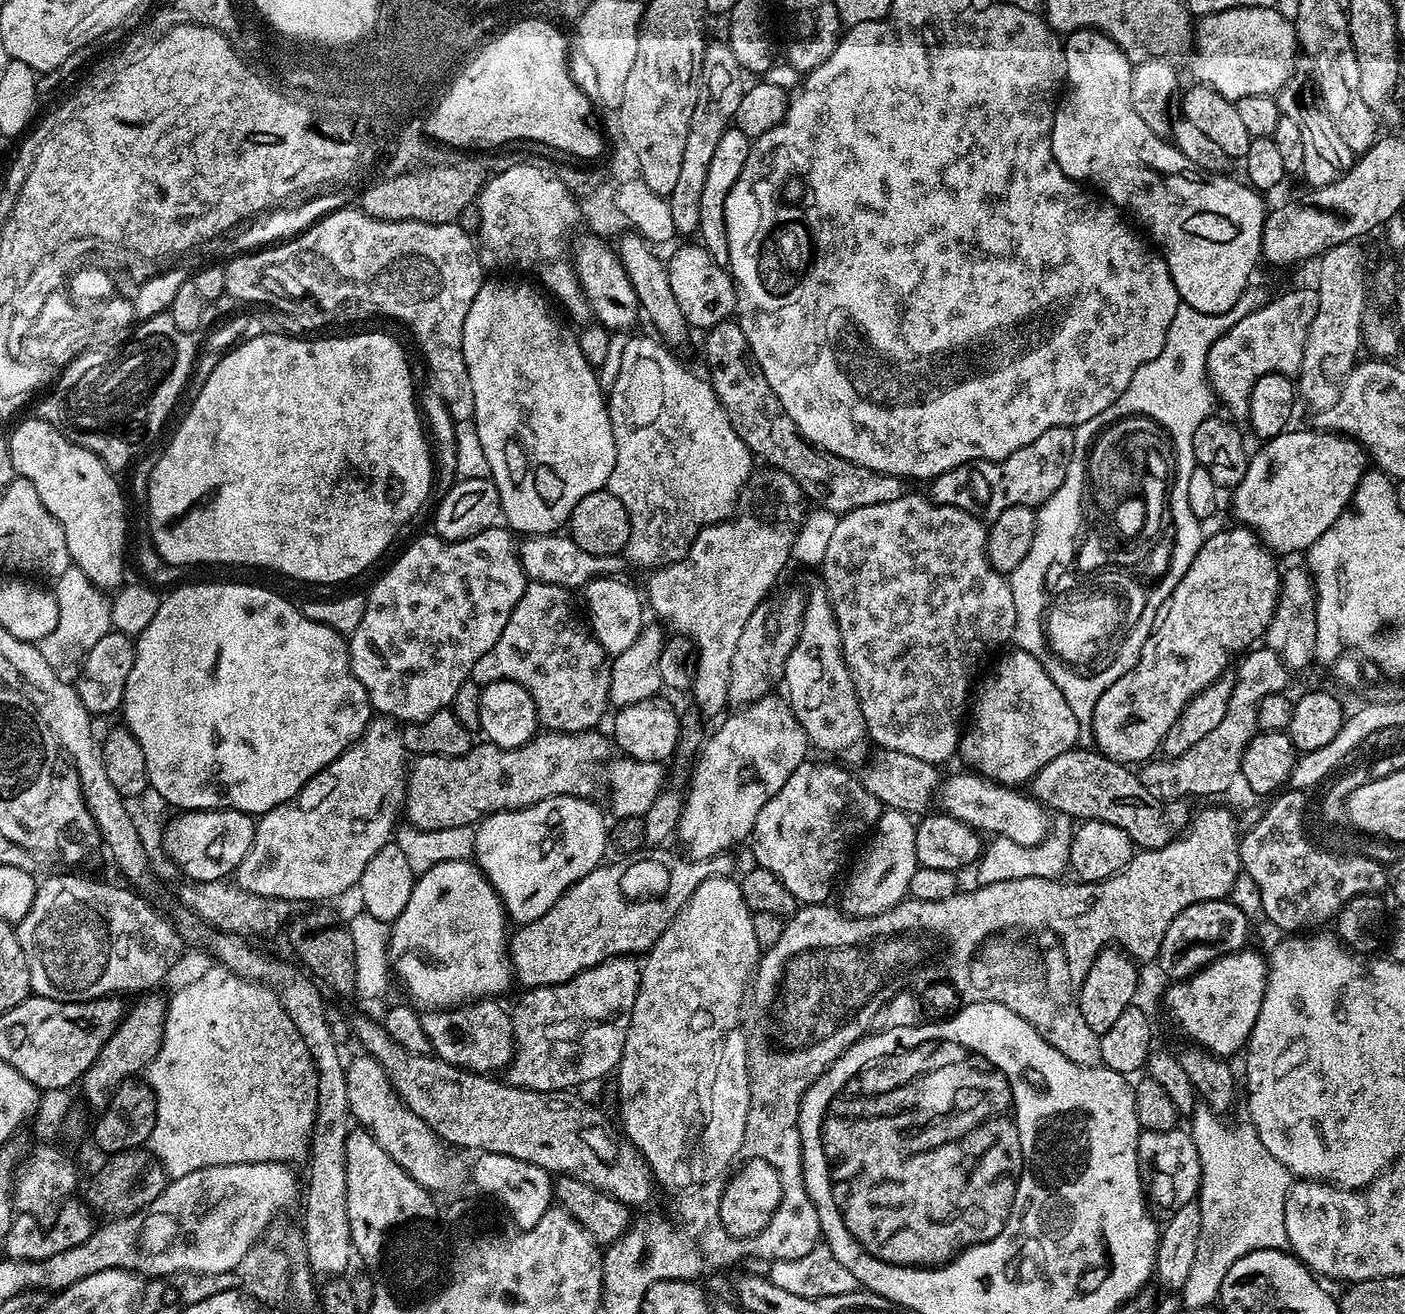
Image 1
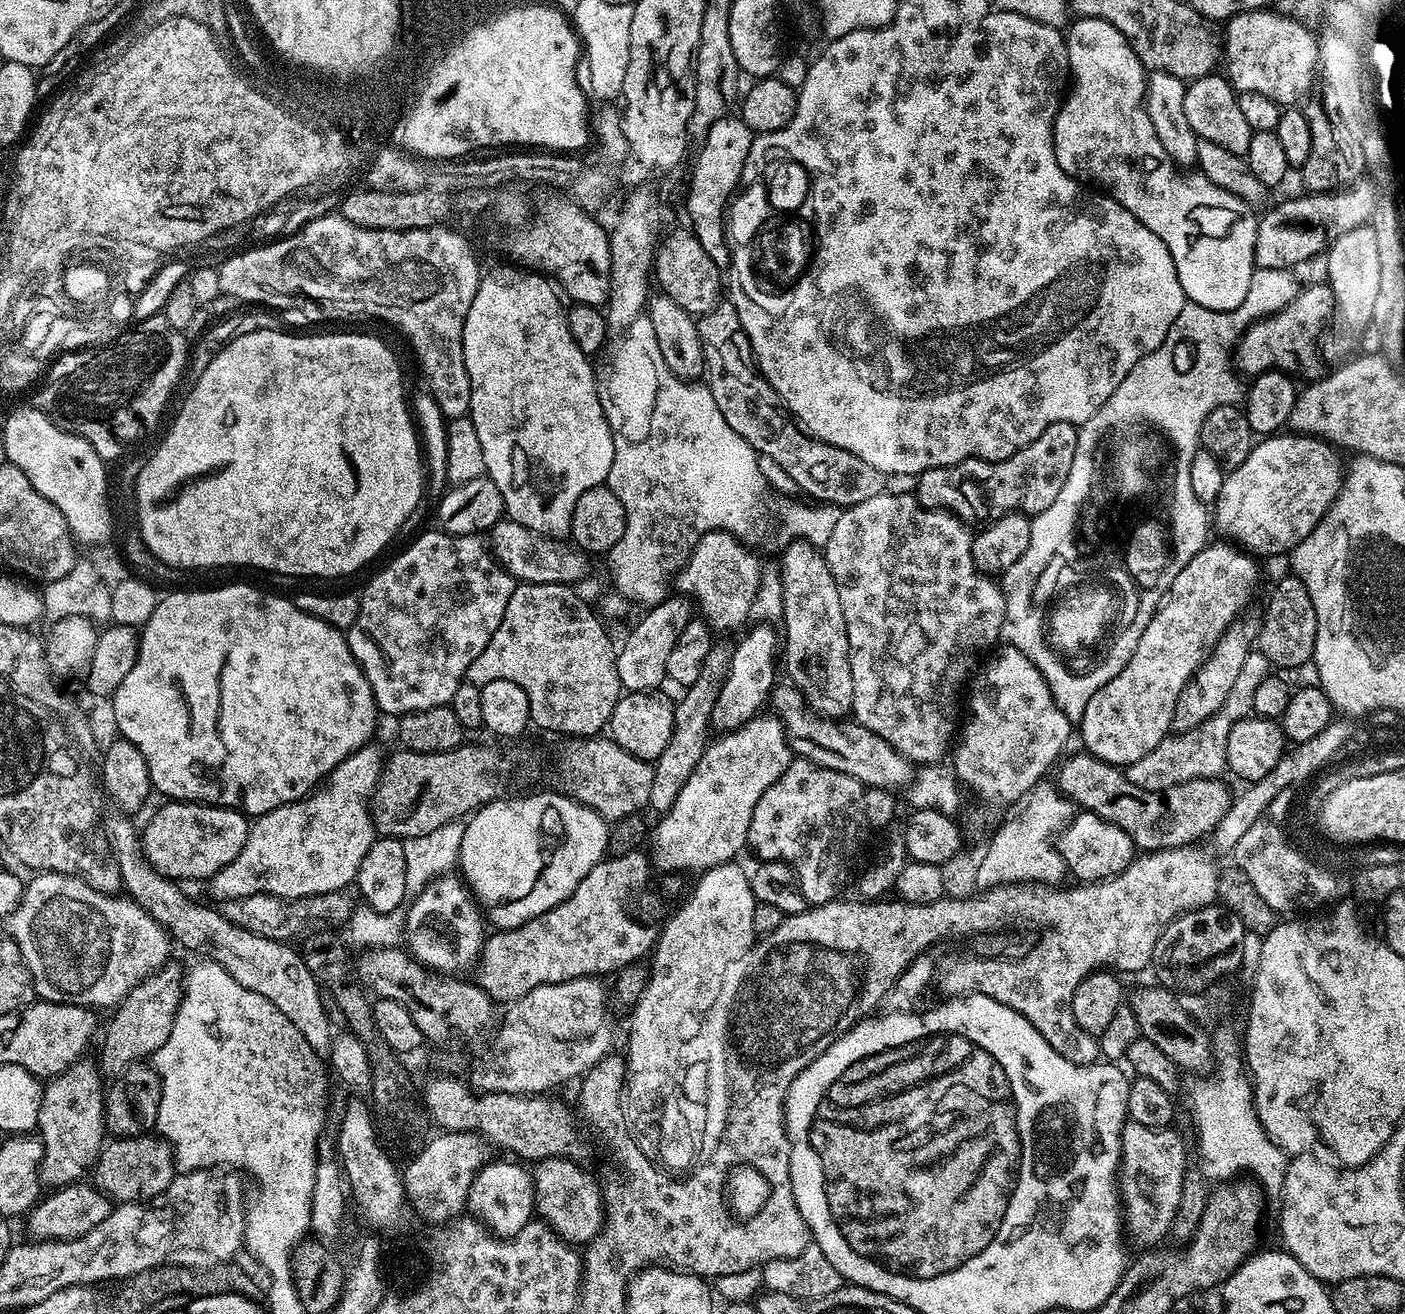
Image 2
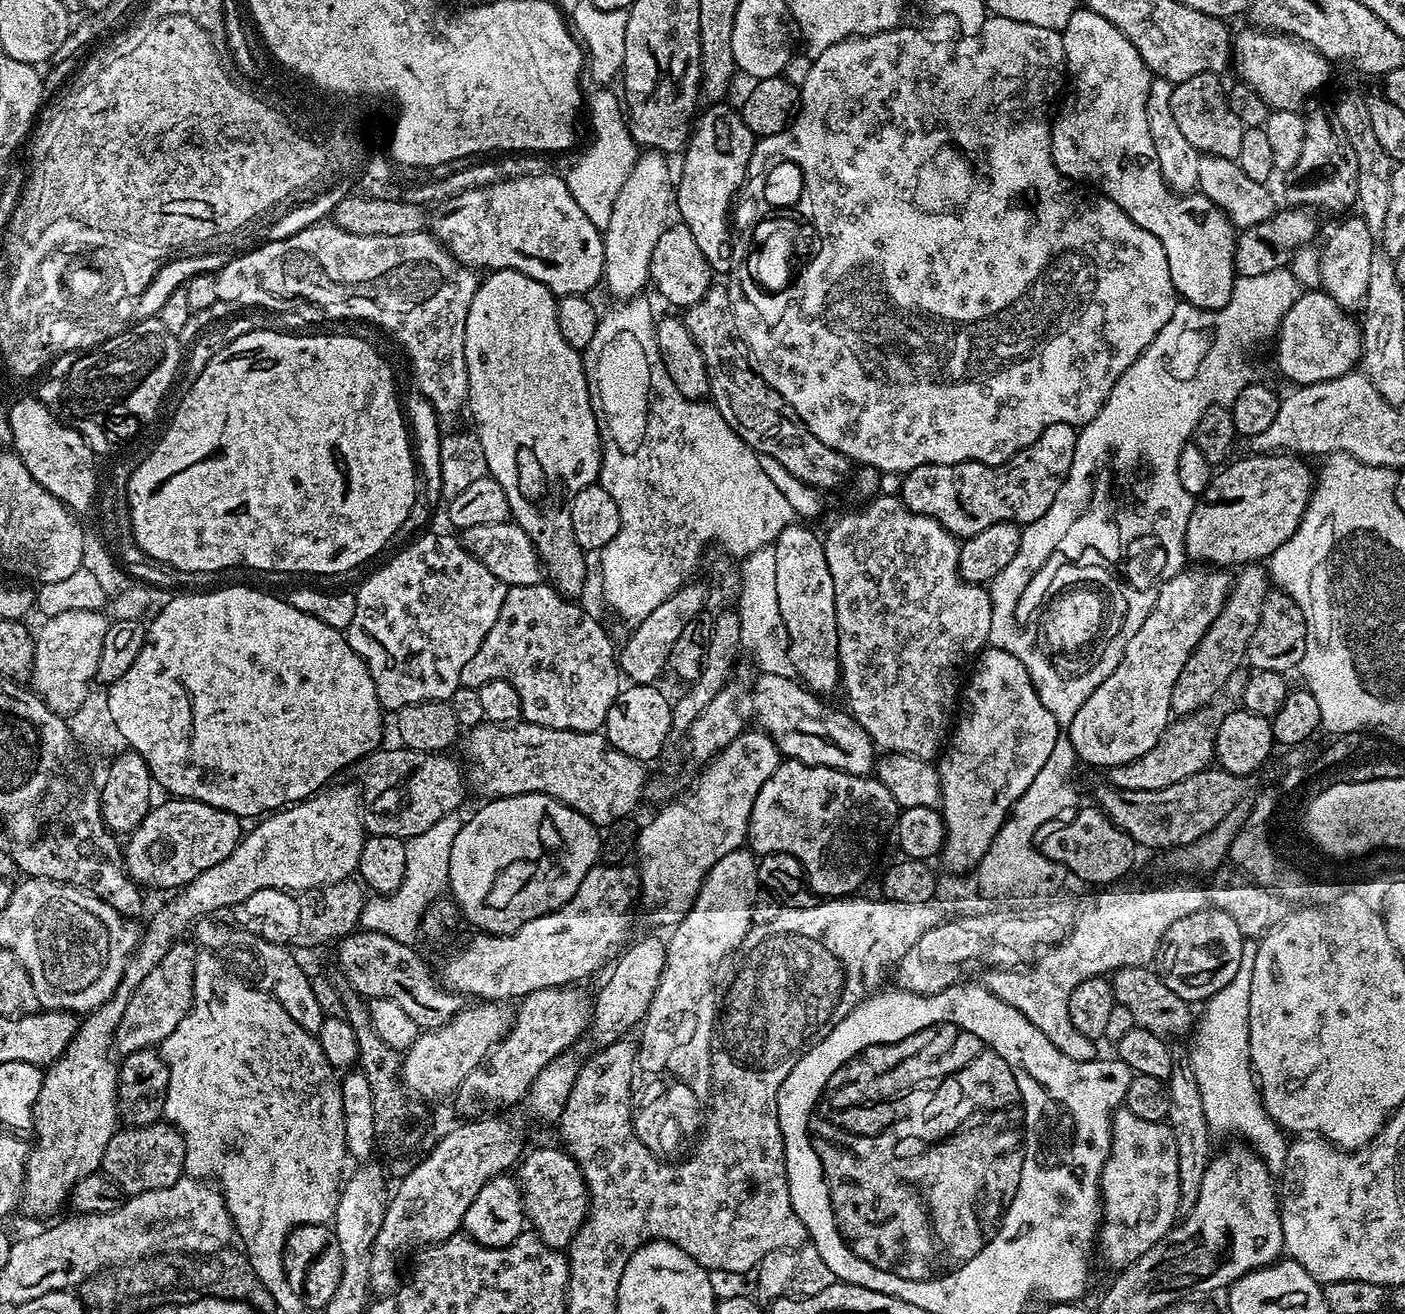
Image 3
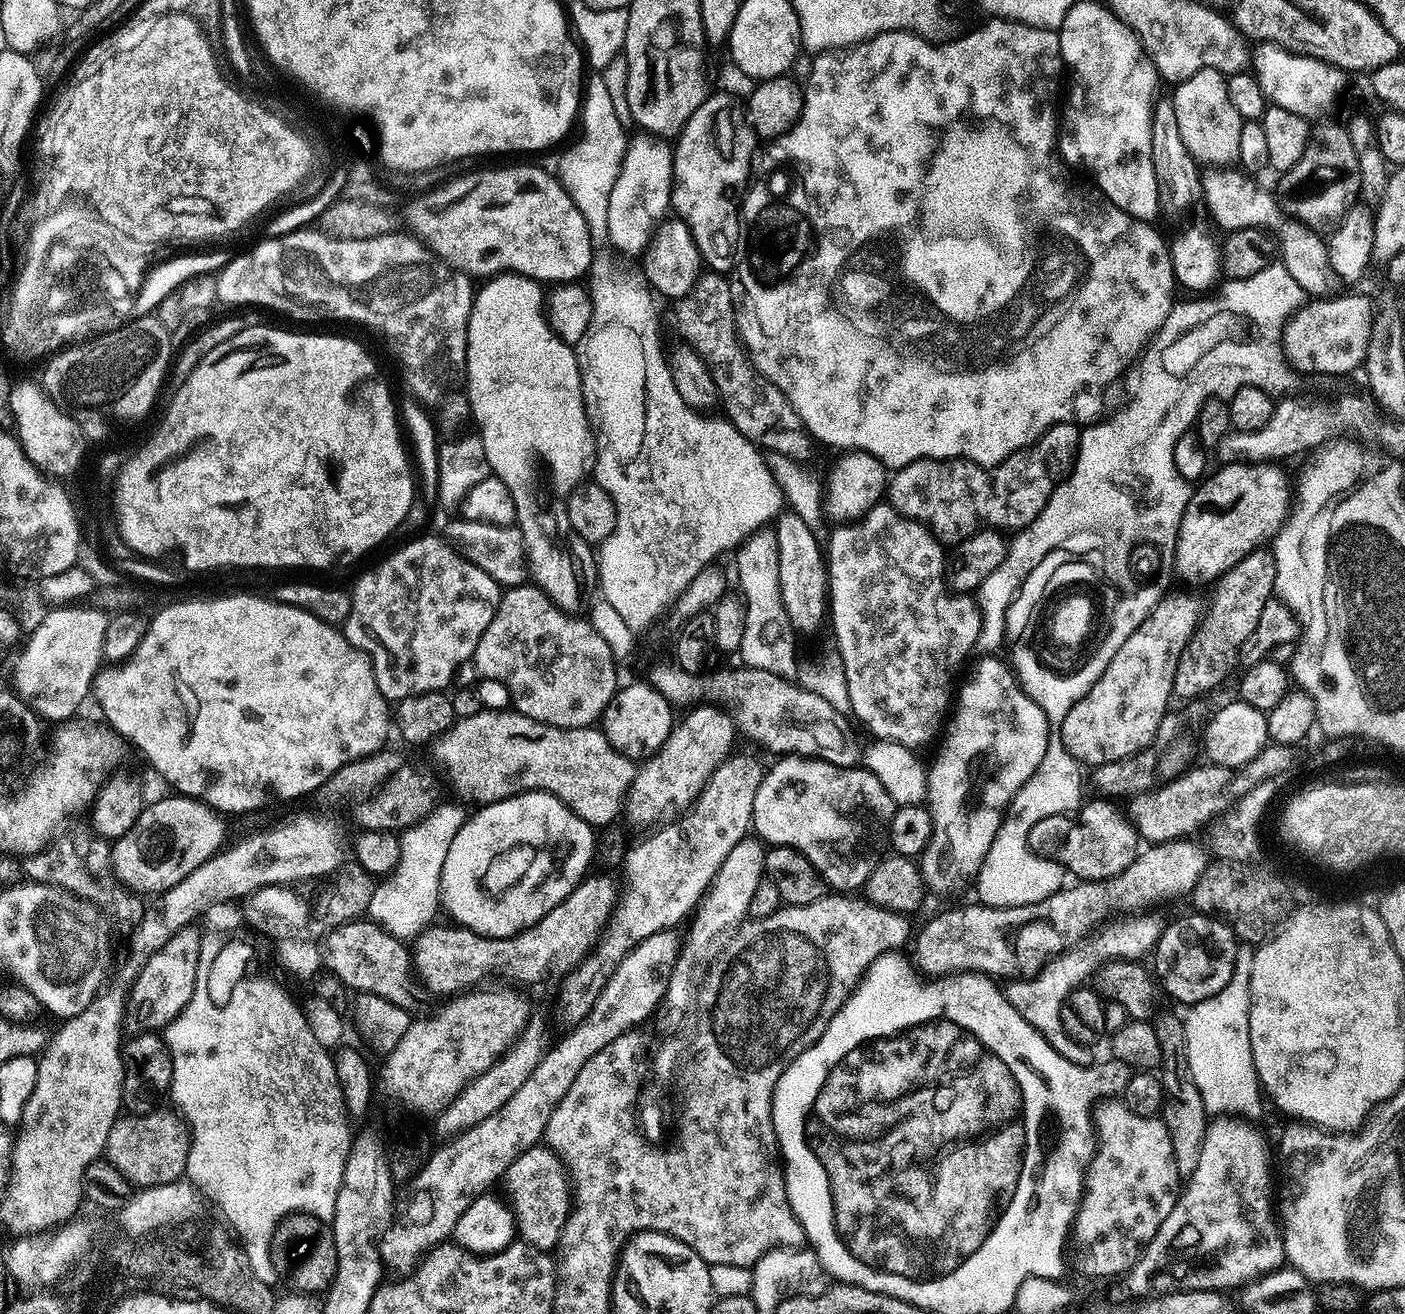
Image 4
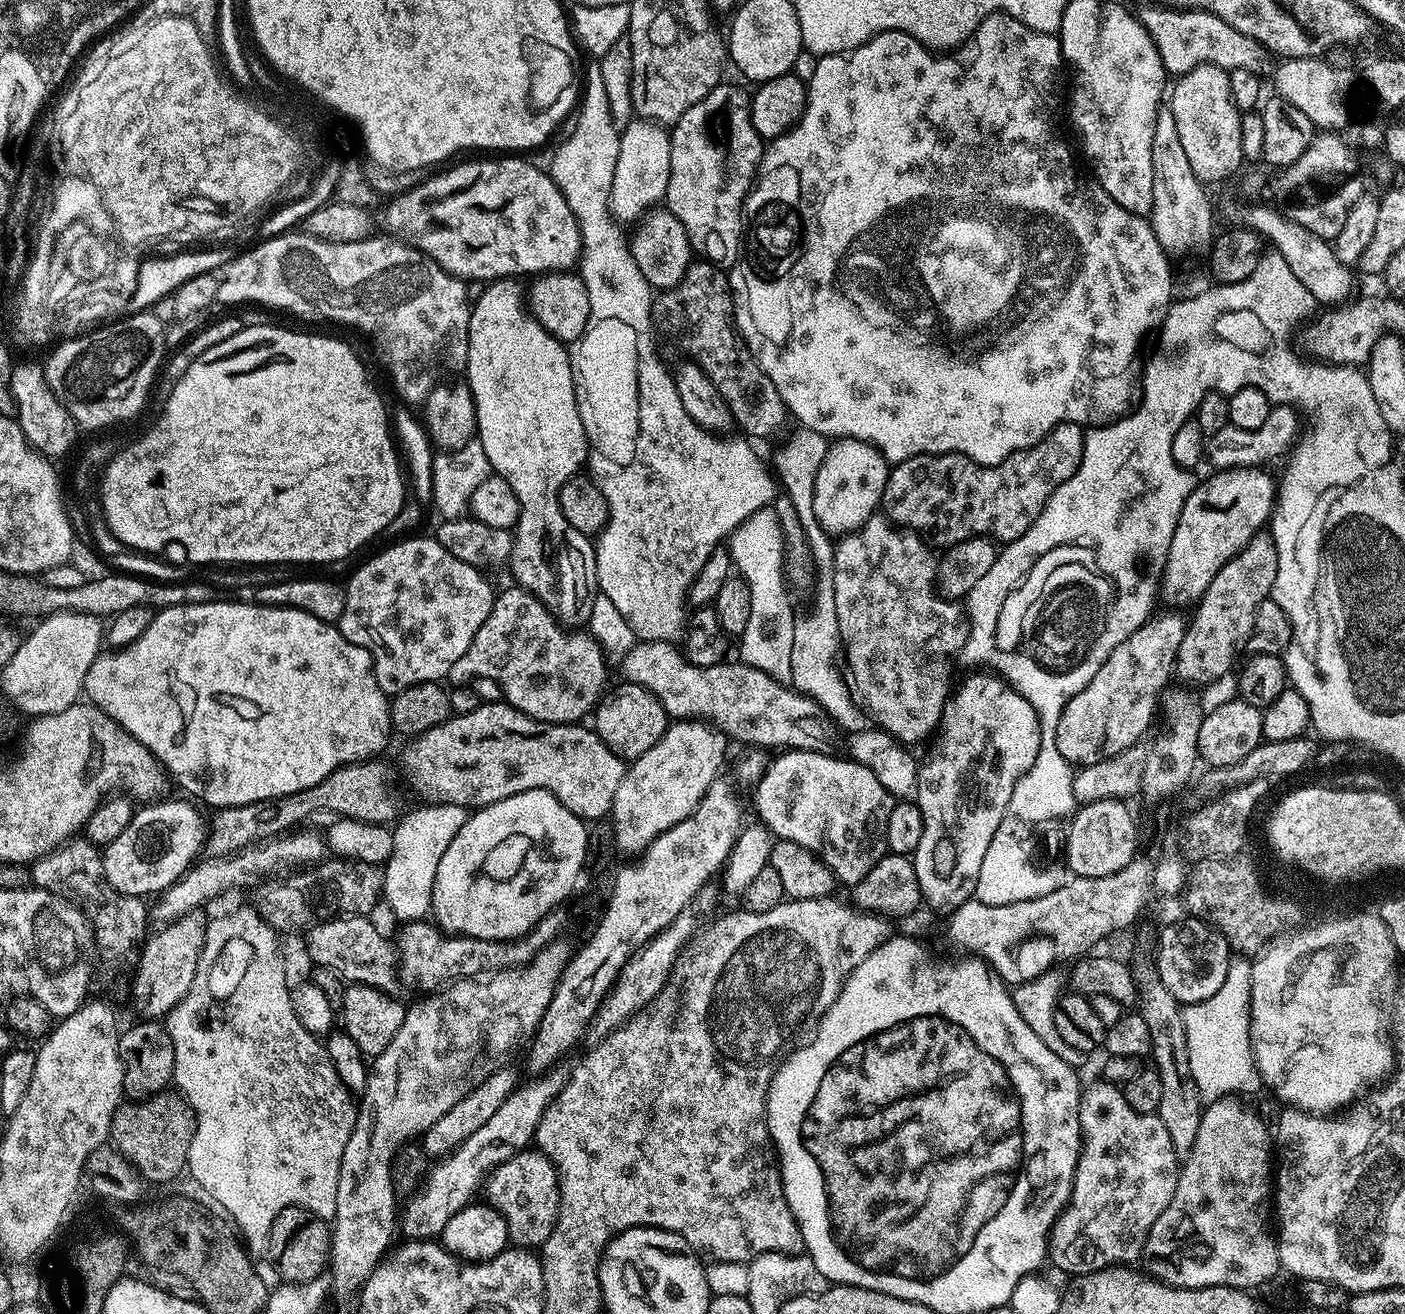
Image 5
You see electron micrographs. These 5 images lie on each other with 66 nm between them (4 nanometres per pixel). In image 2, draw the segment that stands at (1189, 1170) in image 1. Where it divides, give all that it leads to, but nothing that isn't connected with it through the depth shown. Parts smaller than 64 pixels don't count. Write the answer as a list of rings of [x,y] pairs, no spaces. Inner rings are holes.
[[[1131,1122],[1122,1132],[1122,1154],[1118,1187],[1122,1201],[1122,1220],[1126,1232],[1144,1246],[1156,1246],[1172,1230],[1174,1214],[1182,1198],[1184,1176],[1190,1170],[1188,1148],[1175,1127],[1151,1128]]]

